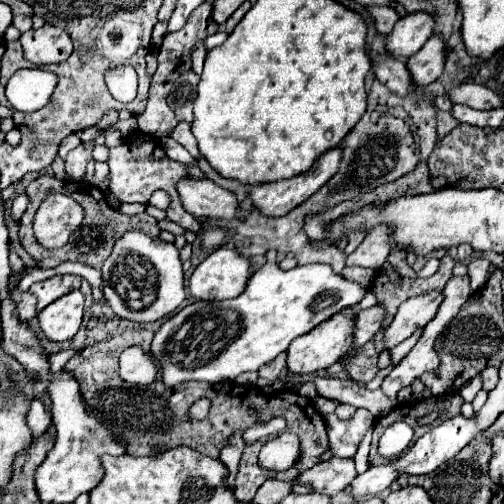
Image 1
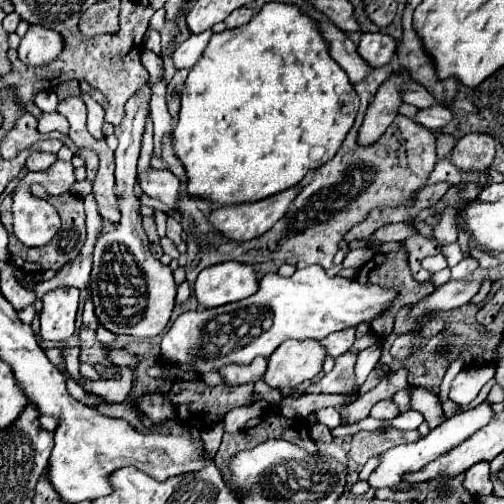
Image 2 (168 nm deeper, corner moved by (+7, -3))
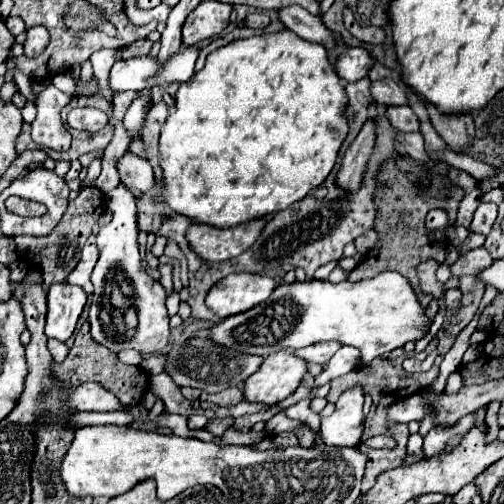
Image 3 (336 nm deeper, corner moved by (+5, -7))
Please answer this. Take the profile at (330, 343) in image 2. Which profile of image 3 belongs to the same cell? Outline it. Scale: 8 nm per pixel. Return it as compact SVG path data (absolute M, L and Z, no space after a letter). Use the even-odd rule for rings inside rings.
M315 343L311 347L303 347L299 351L295 351L297 357L305 359L305 361L313 361L319 365L327 365L327 361L333 357L333 353L339 349L339 343Z

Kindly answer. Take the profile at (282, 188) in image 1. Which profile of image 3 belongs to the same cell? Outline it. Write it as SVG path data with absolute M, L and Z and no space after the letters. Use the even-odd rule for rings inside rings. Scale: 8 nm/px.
M253 219L229 229L217 229L211 225L193 223L187 229L185 239L197 257L201 257L203 261L217 263L237 257L247 247L251 247L263 227L265 227L263 219Z

